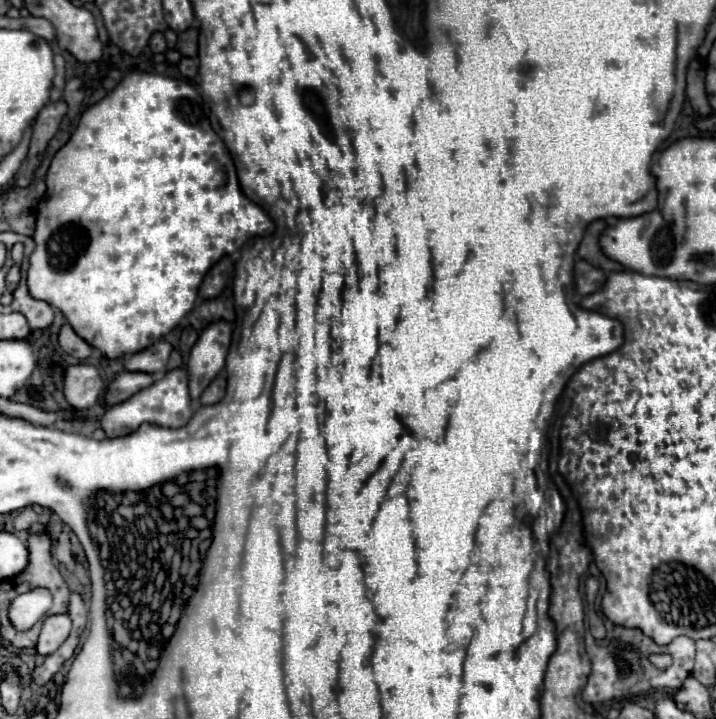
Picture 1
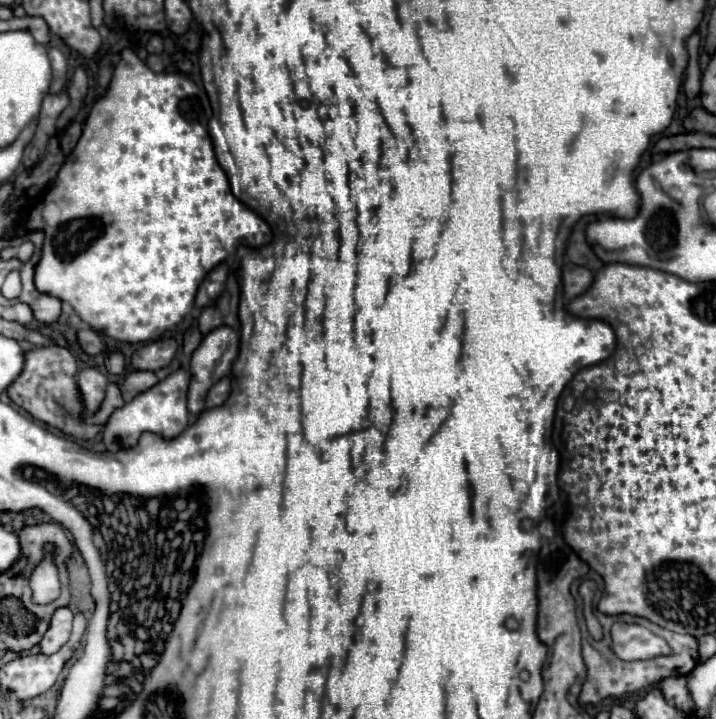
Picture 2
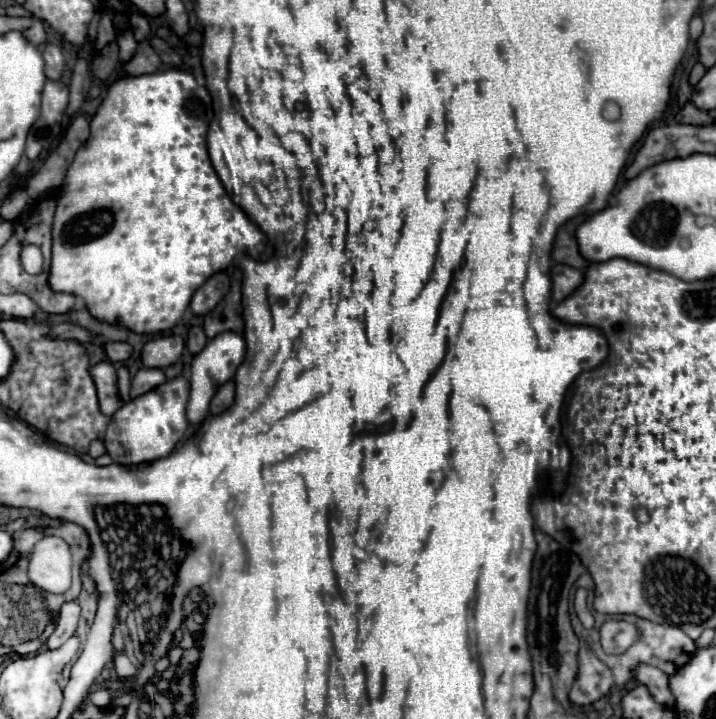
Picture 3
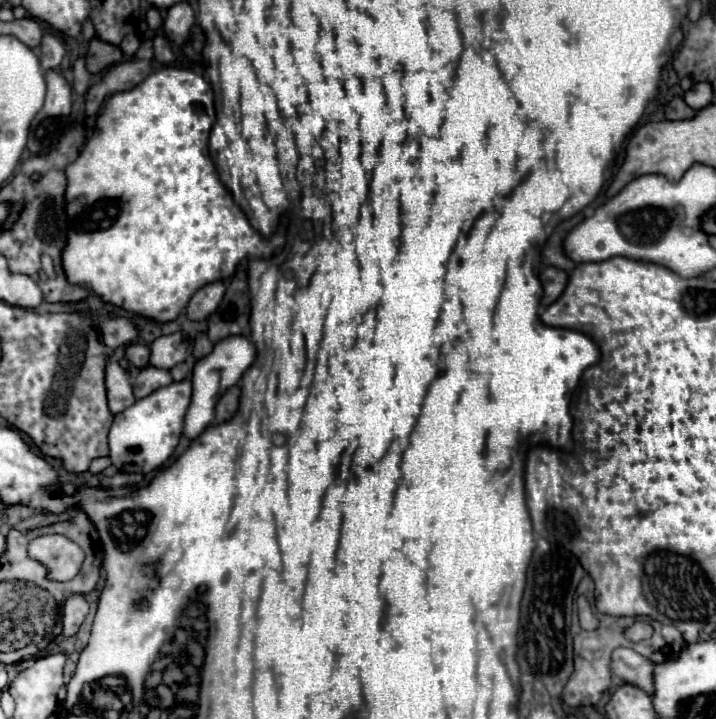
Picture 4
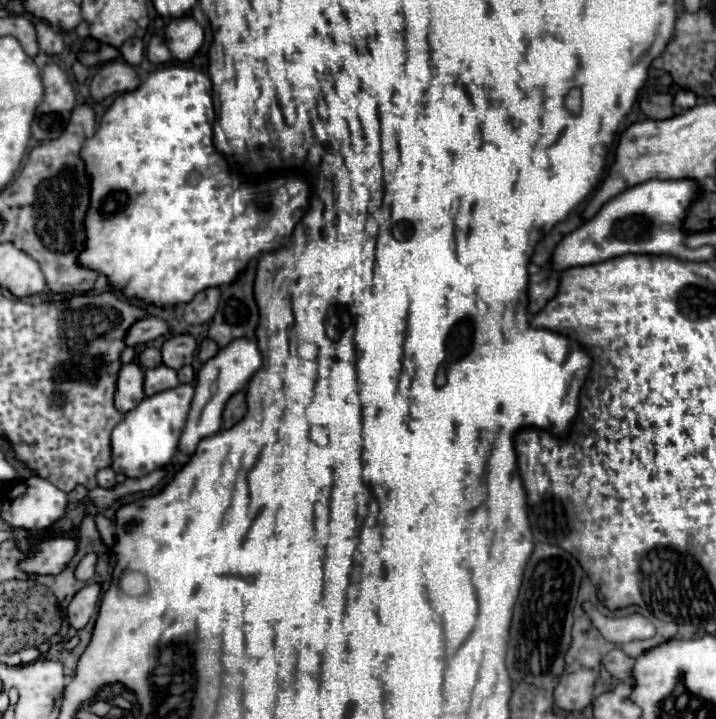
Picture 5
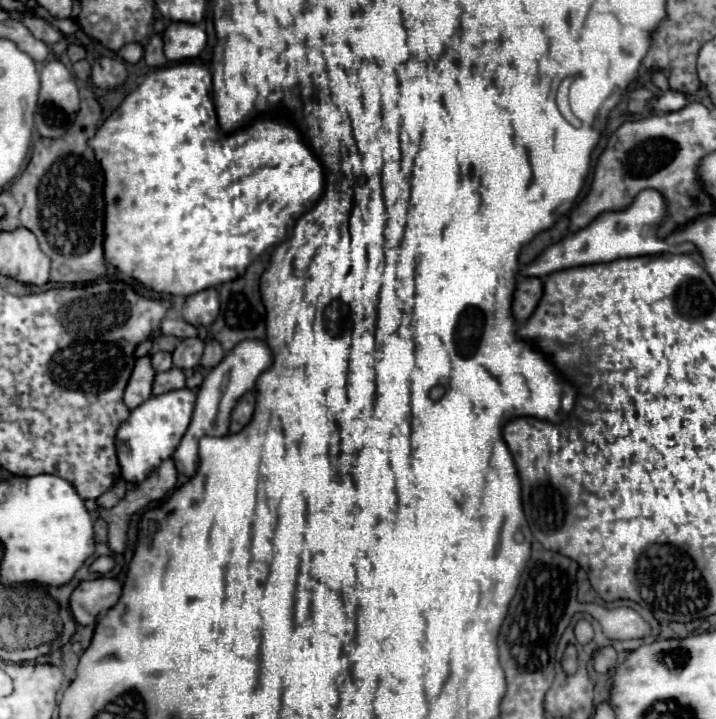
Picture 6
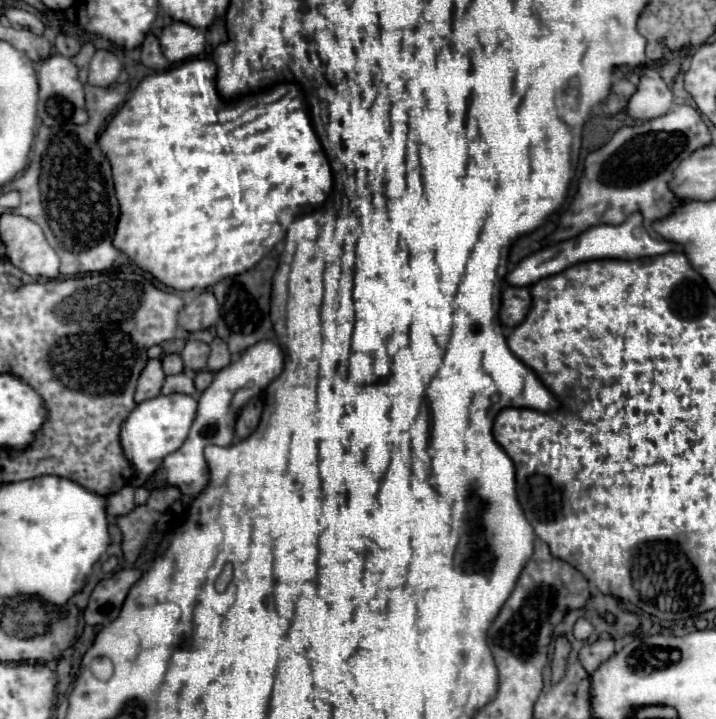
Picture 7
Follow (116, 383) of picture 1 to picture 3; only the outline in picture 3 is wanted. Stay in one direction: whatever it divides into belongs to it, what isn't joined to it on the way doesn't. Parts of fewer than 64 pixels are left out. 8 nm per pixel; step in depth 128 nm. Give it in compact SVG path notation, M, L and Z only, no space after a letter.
M142 368L136 372L136 376L132 378L132 388L130 388L130 398L142 396L144 392L150 392L152 388L160 386L166 382L166 376L162 374L162 370L156 368Z

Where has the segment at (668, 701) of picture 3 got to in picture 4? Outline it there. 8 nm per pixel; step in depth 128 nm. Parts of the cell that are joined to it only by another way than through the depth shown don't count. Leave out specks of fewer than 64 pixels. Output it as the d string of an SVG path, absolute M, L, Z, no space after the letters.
M620 646L612 652L612 674L654 696L654 664L634 650Z

